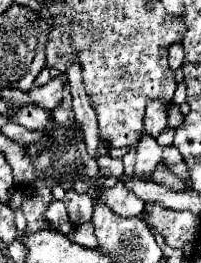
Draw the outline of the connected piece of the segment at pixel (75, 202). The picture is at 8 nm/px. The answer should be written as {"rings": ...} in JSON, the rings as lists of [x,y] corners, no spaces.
{"rings":[[[68,189],[66,195],[64,195],[64,205],[66,205],[68,215],[74,223],[76,221],[86,223],[86,221],[92,219],[92,197],[88,193],[80,195],[80,193]]]}

